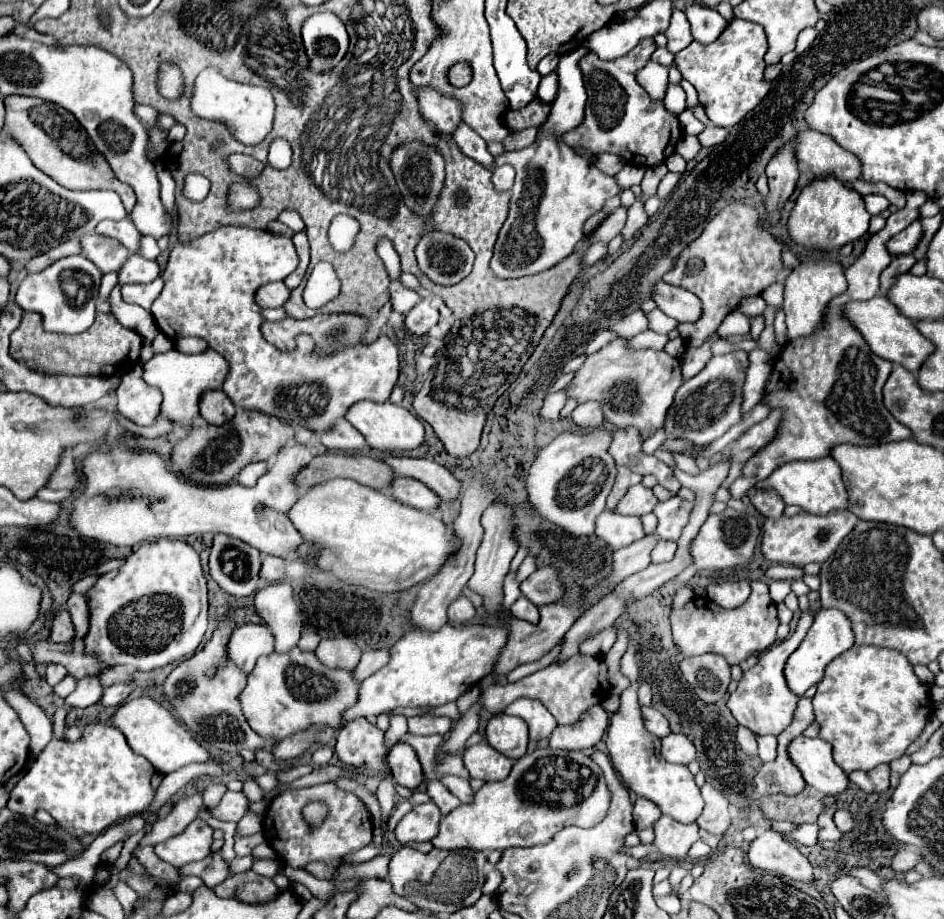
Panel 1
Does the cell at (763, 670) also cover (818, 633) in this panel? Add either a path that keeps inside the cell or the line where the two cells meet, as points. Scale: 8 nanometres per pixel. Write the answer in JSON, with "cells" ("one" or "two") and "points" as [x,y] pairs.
{"cells":"two","points":[[789,687],[783,674],[785,662],[799,647],[803,638],[805,638],[807,630],[809,630],[813,623],[814,616]]}

